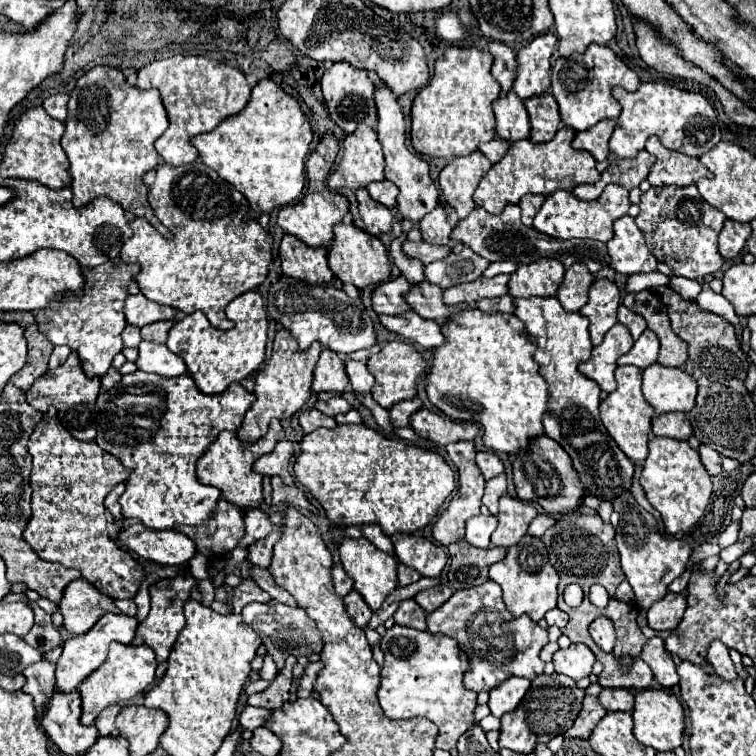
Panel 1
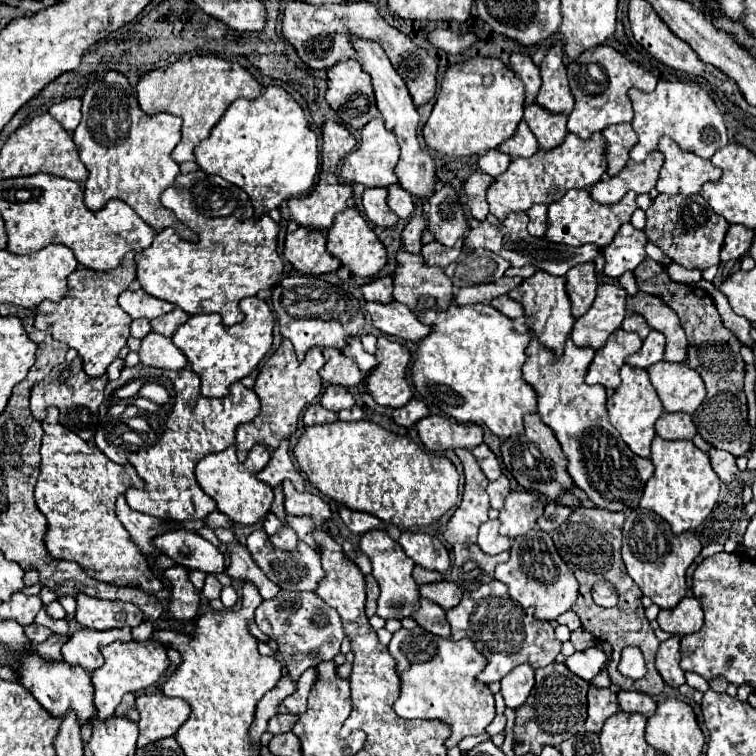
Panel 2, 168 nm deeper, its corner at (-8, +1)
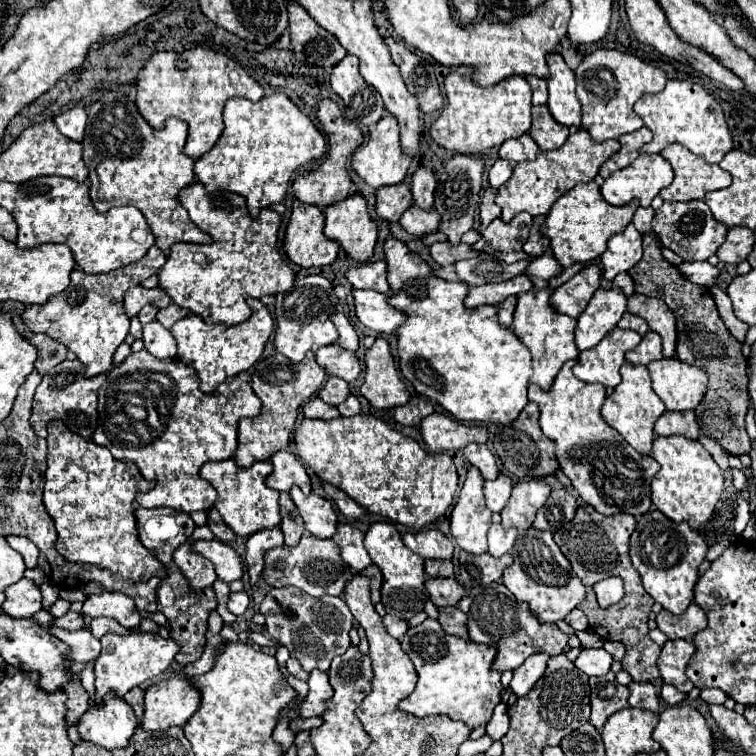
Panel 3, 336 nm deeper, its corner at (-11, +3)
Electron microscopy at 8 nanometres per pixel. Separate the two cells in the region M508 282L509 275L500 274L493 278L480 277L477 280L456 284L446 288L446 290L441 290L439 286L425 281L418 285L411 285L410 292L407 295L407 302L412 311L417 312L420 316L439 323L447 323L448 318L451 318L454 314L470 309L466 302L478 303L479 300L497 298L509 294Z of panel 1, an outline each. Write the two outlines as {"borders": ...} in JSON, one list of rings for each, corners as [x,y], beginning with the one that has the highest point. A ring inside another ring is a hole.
{"borders":[[[[500,274],[493,278],[480,277],[477,280],[456,284],[443,290],[443,301],[448,305],[476,302],[509,294],[509,275]]],[[[428,281],[418,285],[411,285],[410,292],[407,295],[407,302],[412,311],[439,323],[447,323],[448,318],[451,318],[454,314],[470,309],[470,306],[466,303],[445,304],[443,290]]]]}

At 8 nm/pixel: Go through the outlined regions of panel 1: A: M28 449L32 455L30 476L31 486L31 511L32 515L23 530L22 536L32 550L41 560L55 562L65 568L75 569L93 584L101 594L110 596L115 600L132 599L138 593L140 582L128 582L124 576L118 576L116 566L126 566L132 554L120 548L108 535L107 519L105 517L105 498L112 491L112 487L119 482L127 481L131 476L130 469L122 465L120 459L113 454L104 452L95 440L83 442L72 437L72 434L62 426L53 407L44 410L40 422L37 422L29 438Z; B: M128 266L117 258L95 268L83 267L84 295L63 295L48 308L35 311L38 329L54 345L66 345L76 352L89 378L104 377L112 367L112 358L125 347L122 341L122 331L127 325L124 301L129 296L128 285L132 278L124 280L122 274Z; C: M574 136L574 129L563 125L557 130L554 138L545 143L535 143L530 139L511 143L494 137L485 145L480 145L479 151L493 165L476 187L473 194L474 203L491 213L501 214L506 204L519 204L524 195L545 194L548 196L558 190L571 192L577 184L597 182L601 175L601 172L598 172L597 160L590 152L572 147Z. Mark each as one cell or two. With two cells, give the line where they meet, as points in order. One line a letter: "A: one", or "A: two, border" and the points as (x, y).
A: one
B: one
C: two, border (511, 143), (501, 158), (493, 165)

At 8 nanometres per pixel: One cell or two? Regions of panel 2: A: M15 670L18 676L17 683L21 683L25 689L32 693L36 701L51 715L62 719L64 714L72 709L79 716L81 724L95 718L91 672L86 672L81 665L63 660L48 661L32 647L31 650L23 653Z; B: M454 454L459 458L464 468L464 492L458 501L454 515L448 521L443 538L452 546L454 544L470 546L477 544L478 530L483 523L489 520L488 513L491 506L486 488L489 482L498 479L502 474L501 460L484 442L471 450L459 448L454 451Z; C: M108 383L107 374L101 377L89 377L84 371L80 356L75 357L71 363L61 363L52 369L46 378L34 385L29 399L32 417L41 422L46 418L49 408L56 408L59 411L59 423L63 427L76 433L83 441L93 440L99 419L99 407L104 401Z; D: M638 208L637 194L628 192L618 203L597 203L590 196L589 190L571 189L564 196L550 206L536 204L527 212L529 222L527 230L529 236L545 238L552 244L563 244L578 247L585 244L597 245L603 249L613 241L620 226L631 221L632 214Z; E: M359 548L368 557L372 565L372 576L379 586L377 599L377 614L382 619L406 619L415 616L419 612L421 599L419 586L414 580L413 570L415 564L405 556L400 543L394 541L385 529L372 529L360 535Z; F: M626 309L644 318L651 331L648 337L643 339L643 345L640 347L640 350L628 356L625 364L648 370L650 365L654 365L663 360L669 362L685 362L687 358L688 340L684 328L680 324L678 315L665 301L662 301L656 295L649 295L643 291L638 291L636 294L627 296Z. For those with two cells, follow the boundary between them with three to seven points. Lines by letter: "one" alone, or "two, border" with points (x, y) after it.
A: one
B: two, border (470, 450), (469, 452), (475, 458), (479, 468), (490, 481)
C: one
D: two, border (548, 206), (546, 210), (547, 228), (544, 231), (545, 237)
E: one
F: two, border (651, 330), (657, 330), (664, 337), (664, 359)

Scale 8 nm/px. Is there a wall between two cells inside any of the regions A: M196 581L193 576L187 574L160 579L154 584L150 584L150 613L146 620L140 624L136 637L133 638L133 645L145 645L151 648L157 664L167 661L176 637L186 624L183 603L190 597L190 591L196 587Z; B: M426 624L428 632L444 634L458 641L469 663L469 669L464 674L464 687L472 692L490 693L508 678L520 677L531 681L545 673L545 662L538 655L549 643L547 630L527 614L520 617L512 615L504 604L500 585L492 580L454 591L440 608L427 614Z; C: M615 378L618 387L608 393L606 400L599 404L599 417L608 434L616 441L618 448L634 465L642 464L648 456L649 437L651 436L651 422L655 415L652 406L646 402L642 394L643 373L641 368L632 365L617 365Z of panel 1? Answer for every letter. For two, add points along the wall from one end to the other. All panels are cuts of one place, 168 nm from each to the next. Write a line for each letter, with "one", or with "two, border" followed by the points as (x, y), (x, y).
A: one
B: one
C: one

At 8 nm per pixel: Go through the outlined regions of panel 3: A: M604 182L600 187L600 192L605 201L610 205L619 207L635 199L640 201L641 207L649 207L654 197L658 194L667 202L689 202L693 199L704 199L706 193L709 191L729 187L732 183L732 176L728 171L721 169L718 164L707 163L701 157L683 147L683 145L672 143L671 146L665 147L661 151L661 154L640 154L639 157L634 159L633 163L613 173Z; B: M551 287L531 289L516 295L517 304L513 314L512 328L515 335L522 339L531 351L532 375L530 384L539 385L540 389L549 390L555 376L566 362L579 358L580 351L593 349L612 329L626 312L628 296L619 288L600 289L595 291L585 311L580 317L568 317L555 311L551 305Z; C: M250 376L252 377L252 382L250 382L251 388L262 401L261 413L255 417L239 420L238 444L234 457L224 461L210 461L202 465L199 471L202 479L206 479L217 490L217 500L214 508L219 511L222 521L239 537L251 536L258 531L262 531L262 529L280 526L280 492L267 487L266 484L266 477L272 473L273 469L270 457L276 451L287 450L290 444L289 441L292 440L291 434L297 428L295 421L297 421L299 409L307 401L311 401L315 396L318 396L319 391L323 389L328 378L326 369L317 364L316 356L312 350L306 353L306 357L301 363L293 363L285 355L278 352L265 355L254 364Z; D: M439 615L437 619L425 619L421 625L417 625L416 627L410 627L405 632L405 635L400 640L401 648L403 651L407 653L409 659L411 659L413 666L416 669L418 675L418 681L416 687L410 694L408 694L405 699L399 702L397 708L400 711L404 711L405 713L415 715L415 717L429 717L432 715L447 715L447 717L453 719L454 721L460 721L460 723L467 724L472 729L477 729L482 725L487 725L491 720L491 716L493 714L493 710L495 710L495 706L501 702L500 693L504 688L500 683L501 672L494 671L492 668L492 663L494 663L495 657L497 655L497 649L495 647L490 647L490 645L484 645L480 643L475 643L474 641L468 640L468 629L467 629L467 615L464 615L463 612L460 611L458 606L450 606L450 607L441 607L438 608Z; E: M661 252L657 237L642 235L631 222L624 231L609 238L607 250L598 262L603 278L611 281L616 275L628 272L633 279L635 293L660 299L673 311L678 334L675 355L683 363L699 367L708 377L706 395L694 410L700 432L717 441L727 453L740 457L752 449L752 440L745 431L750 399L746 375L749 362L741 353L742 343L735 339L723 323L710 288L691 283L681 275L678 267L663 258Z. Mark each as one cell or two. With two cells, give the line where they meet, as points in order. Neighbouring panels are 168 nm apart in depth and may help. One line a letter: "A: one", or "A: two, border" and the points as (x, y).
A: two, border (659, 154), (670, 165), (673, 172), (671, 182), (660, 193)
B: two, border (577, 318), (573, 339), (579, 351)
C: two, border (234, 457), (240, 466), (246, 467), (255, 460), (269, 460)
D: two, border (437, 619), (440, 626), (448, 634), (467, 640)
E: two, border (642, 235), (642, 255), (628, 272)

